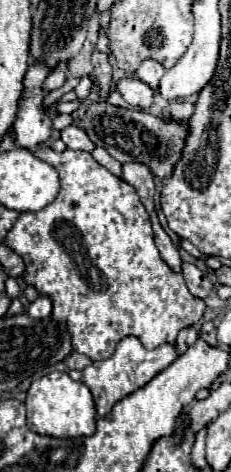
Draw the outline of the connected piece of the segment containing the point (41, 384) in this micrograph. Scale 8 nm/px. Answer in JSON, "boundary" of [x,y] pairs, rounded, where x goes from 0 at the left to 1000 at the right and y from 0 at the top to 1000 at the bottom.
{"boundary":[[[225,788],[139,809],[113,839],[121,907],[156,919],[234,928],[398,924],[416,911],[416,864],[398,835],[364,809],[320,809],[286,788]]]}

